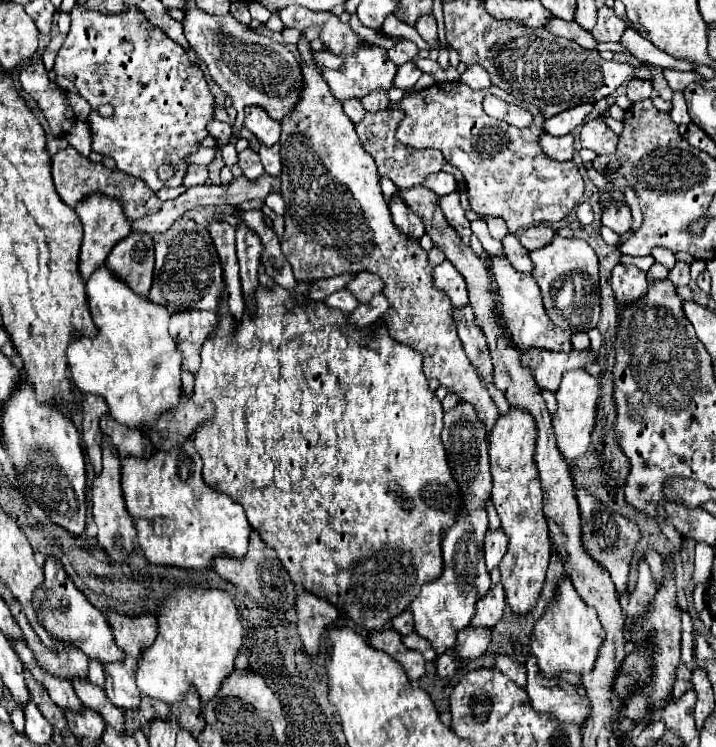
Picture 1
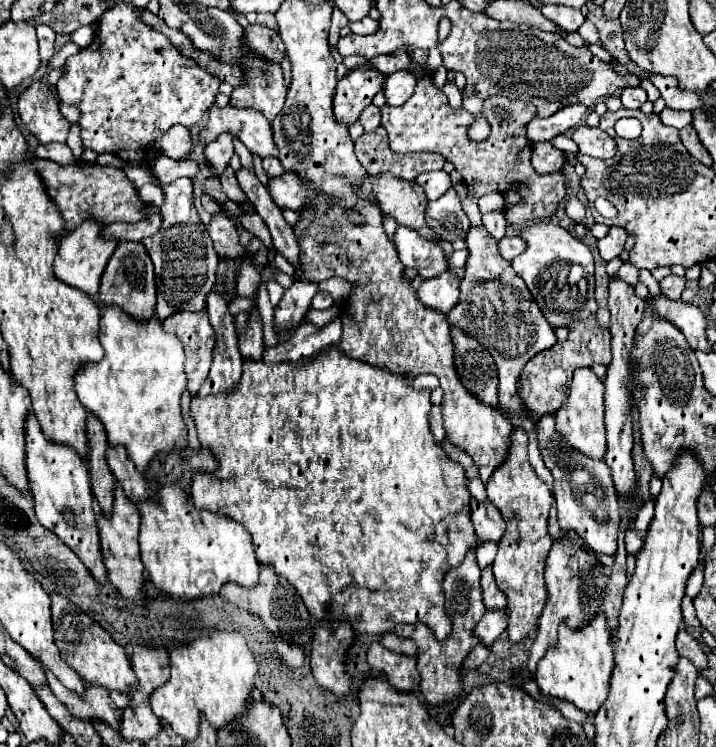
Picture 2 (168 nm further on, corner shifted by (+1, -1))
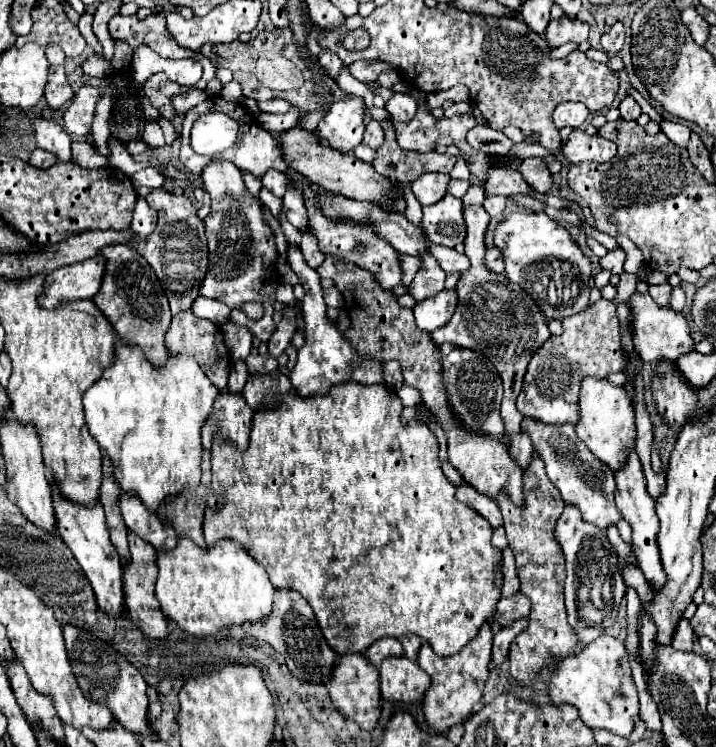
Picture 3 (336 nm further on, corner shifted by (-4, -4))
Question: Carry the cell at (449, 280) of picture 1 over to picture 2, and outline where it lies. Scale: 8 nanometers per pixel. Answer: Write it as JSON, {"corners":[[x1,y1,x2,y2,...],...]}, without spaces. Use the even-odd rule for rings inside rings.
{"corners":[[447,269,441,275,437,275,437,279,423,281,417,291,417,299,425,307,449,313,459,299,459,287,461,287,461,277,457,277,453,271]]}

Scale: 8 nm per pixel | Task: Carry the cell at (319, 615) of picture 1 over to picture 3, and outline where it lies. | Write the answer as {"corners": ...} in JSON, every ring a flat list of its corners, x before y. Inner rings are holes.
{"corners":[[344,654,338,658,332,680,330,680,330,698,334,708,340,710,344,716,352,718,362,730,372,730,380,720,380,682,378,670,362,656,362,654]]}

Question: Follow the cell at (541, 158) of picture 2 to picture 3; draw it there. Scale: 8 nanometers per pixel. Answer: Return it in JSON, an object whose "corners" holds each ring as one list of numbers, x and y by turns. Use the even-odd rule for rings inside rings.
{"corners":[[526,158,520,164,518,172,538,192,548,192,552,188,552,176,550,176,546,162,542,158]]}

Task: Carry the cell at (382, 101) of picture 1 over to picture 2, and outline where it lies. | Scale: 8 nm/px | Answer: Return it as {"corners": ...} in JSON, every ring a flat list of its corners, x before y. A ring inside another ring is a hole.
{"corners":[[371,103,369,107,365,107,365,111,361,113,359,121,361,121,361,125,365,127,365,131,375,131,375,129,379,127,379,121,381,121,381,111,379,111,379,107,373,105,373,103]]}

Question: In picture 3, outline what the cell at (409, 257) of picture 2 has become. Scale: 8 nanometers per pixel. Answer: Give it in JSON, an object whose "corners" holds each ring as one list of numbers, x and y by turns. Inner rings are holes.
{"corners":[[424,254,422,256,422,268,414,276,414,280,408,288,408,294,412,294,416,302,432,298,440,290,444,290,444,280,446,280,446,274,442,272,442,268,434,260,434,256]]}

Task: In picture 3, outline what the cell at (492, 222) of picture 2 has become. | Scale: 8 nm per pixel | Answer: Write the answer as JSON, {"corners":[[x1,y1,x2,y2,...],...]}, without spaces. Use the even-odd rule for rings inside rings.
{"corners":[[486,196,484,198,484,204,486,212,492,216,492,218,498,218,504,214,504,206,506,206,506,198,504,196]]}

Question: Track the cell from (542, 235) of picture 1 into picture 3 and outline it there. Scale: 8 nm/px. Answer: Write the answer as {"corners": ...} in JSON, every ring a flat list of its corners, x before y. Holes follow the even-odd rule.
{"corners":[[488,248,486,250,486,268,490,272,496,272,496,274,504,274,504,260,502,260,502,254,496,250,496,248]]}

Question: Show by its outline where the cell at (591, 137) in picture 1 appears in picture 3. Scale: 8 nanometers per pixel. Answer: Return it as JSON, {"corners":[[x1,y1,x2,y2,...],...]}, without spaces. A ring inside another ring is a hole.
{"corners":[[574,130,568,136,566,144,562,146,562,154,566,156,566,160,570,164,578,164,584,160,608,162,616,154,616,144,598,136,598,134,588,136,582,130]]}

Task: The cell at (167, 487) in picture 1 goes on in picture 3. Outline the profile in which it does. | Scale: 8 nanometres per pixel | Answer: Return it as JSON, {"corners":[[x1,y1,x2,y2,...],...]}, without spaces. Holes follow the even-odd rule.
{"corners":[[178,540,178,546,170,552,158,552,158,582,156,596,160,600,166,618,174,620,180,630,194,638,208,638,218,634,222,628,242,626,244,622,262,622,270,616,274,586,268,580,266,570,248,556,238,542,220,540,214,548,198,548,192,540]]}

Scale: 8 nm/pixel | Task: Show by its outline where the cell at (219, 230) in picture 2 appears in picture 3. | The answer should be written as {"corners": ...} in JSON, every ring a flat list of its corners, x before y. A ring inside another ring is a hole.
{"corners":[[210,162,206,166,206,170,202,172,202,182,204,182,204,190,212,198,212,210,210,210,208,218,204,220,206,238,208,238,208,254,210,254,210,270,206,272,206,278,202,280,200,296,208,296,208,298,220,300,226,306,230,306,232,308,230,322,248,328,254,336,258,336,262,342,266,342,272,336,272,332,276,330,276,322,272,320,272,316,274,316,272,304,276,302,276,288,280,284,280,278,278,278,278,272,276,272,278,250,276,250,276,242,274,242,274,232,264,220,260,200,254,198,248,192,248,188,244,186,242,174,234,164,230,164,230,162],[244,302,260,302,264,306,264,316,260,320,250,320,246,314,242,314,238,310,238,306,244,304]]}

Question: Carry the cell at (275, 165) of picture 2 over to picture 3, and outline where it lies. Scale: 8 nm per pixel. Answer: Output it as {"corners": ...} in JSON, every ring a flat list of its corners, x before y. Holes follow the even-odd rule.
{"corners":[[268,170,262,178,262,184,266,190,270,190,274,196,282,198,286,192,286,174,278,172,278,170]]}

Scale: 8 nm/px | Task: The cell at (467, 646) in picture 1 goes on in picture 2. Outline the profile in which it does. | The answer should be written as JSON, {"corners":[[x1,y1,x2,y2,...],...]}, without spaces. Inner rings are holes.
{"corners":[[487,611,477,627,473,629,473,635,477,635,479,643,483,645,493,645,495,639,505,631,507,627,507,613,505,611]]}

